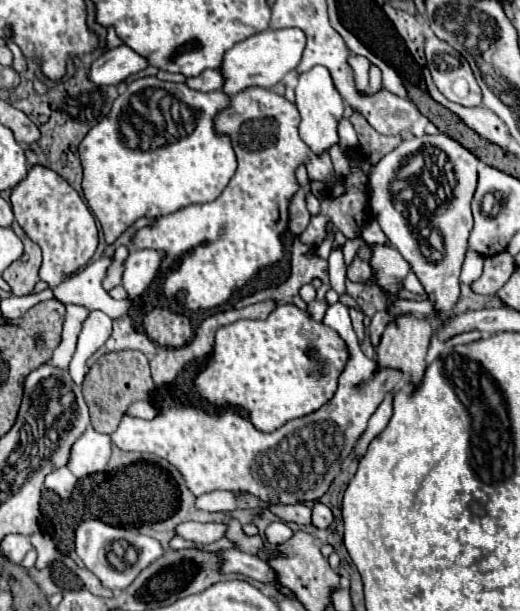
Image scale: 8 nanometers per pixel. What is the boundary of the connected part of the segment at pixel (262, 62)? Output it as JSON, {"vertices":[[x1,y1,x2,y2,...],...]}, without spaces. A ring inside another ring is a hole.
{"vertices":[[268,28,264,32,258,32,242,42,238,42,234,48,230,48,226,52,224,62,222,62,224,92,228,96,234,96,248,86,272,88,286,76,286,72,294,70,300,64,304,46,306,46,306,34,300,28,280,28,280,30]]}

